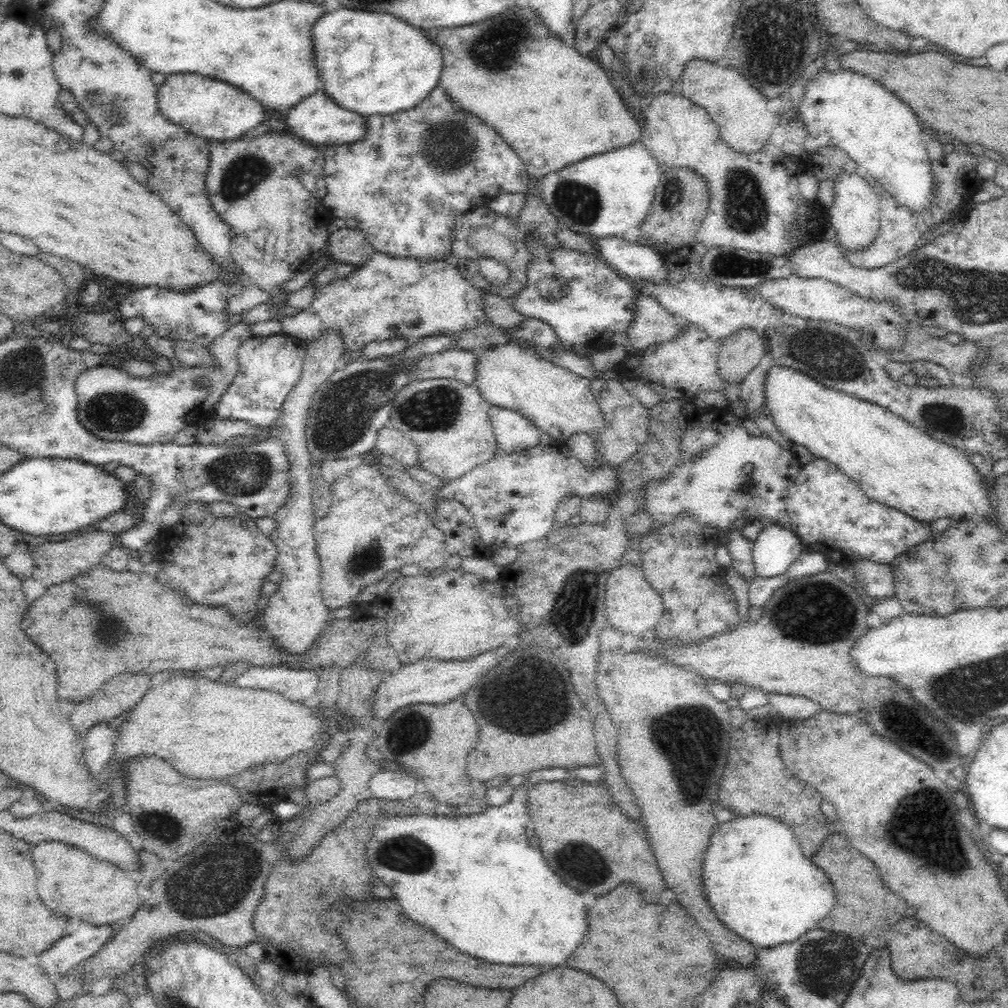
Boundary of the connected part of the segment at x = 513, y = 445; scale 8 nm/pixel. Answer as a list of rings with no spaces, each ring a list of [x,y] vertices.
[[[491,405],[488,416],[499,454],[521,452],[538,444],[542,431],[521,414]]]

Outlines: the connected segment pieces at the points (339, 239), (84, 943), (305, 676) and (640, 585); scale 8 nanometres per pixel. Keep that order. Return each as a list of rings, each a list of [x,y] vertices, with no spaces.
[[[339,228],[327,236],[323,247],[334,262],[350,262],[360,266],[369,259],[373,251],[362,229]]]
[[[80,923],[78,930],[56,941],[39,954],[39,967],[54,983],[72,968],[94,956],[118,932],[118,925],[89,925]]]
[[[273,666],[272,668],[249,668],[242,676],[234,680],[240,688],[260,688],[260,690],[274,690],[290,700],[306,700],[318,688],[320,672],[314,669],[291,668]]]
[[[624,562],[610,572],[605,584],[605,615],[608,625],[622,634],[630,633],[641,637],[647,630],[653,630],[664,611],[661,596],[646,580],[639,565]]]

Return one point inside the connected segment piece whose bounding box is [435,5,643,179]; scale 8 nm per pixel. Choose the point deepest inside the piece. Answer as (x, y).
(548, 101)

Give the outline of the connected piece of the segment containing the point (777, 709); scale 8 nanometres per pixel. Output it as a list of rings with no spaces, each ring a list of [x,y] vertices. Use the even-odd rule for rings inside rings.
[[[768,693],[768,704],[774,716],[782,719],[805,719],[820,710],[819,704],[812,699],[784,693]]]

